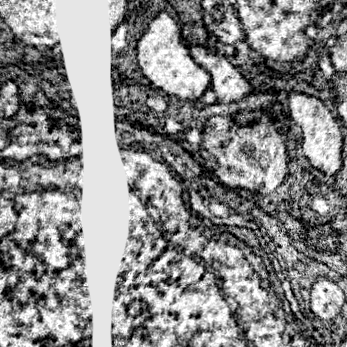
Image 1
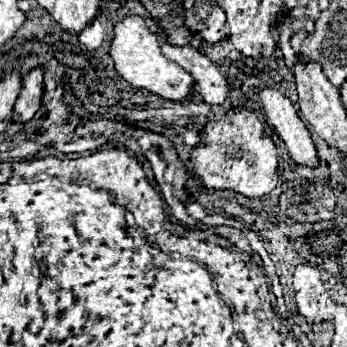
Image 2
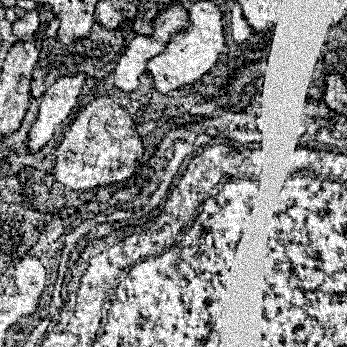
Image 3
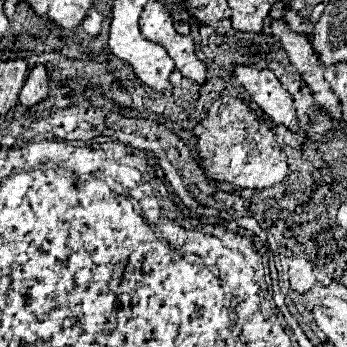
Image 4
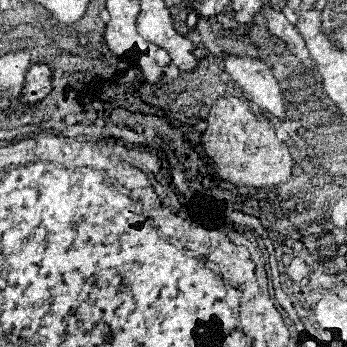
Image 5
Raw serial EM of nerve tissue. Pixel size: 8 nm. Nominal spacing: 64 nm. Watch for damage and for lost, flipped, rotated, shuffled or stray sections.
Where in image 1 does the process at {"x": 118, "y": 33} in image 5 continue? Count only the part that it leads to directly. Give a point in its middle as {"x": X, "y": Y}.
{"x": 161, "y": 54}

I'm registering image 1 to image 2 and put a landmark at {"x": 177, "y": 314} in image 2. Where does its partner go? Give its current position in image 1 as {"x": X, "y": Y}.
{"x": 177, "y": 326}

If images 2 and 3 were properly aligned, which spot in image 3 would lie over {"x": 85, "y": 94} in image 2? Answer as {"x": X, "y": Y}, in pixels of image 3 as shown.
{"x": 243, "y": 91}

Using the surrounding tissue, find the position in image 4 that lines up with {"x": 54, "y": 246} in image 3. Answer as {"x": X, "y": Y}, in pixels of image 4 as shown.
{"x": 277, "y": 248}

